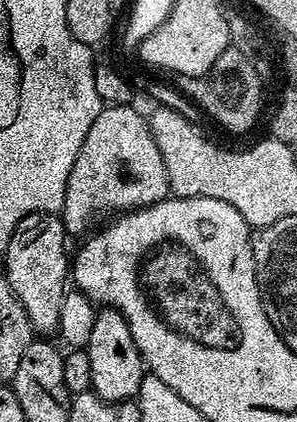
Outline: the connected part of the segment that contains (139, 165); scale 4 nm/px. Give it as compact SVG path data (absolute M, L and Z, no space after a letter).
M112 104L103 107L96 122L92 122L92 130L88 130L80 154L76 154L72 174L68 174L60 213L71 237L85 237L85 232L105 212L122 214L127 210L147 208L171 195L168 170L160 146L156 146L149 119L136 109L129 104Z

